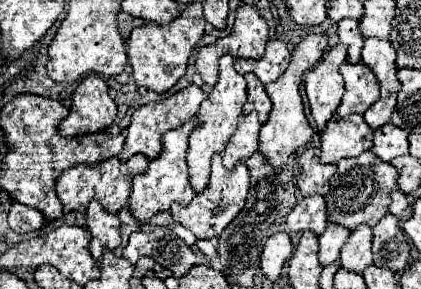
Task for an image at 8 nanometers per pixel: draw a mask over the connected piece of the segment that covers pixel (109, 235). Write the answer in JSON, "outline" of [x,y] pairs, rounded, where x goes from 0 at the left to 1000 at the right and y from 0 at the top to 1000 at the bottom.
{"outline":[[[216,696],[207,716],[207,792],[216,806],[216,882],[226,903],[240,896],[249,862],[273,862],[287,841],[283,813],[283,751],[273,737],[254,737],[240,702]]]}

